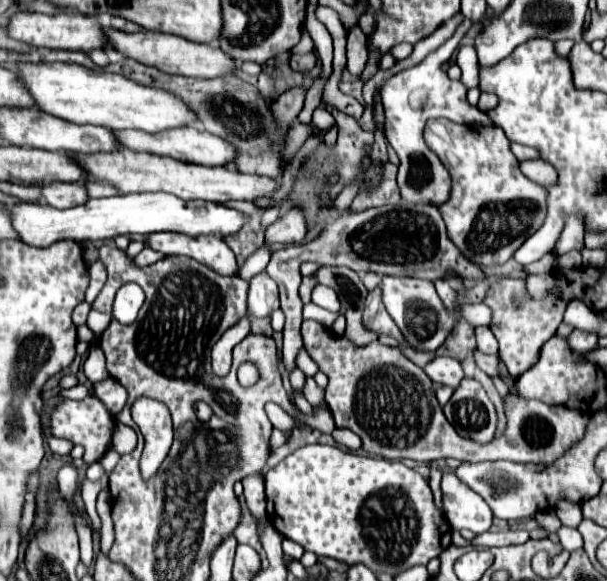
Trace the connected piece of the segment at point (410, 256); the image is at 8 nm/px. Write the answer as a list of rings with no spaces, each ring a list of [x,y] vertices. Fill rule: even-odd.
[[[385,205],[373,207],[361,213],[351,213],[335,219],[325,227],[325,231],[305,245],[289,245],[285,249],[273,251],[271,261],[265,273],[277,283],[281,309],[285,313],[285,327],[283,327],[283,365],[287,373],[297,369],[297,355],[303,349],[301,337],[301,309],[303,303],[299,299],[299,265],[303,261],[313,263],[327,263],[327,265],[343,265],[353,271],[373,271],[379,275],[393,275],[393,277],[417,277],[427,281],[445,279],[447,273],[453,273],[461,279],[483,281],[487,275],[453,247],[447,237],[445,223],[437,207],[425,205]]]

